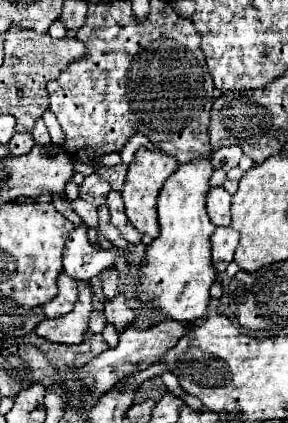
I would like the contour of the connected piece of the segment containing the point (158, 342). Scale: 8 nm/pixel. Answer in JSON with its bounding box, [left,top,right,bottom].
[77,320,189,394]

